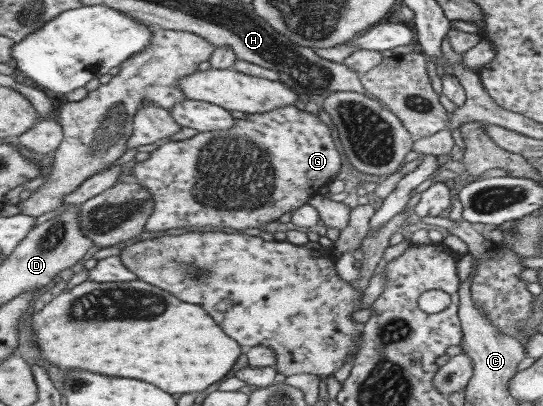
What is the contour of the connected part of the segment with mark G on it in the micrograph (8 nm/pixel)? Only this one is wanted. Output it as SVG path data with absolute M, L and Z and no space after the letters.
M295 105L280 107L267 112L260 115L248 114L246 119L236 121L236 127L226 129L226 131L201 133L190 137L190 139L184 139L184 141L161 142L156 150L149 153L148 159L136 162L129 179L135 180L144 190L148 190L150 196L154 198L154 202L156 202L156 207L146 220L146 231L154 233L154 231L166 231L167 229L180 229L180 227L213 227L214 231L224 231L226 227L237 230L260 227L260 225L271 221L277 221L284 213L296 211L296 209L307 204L308 199L311 199L312 196L319 194L320 188L328 186L336 178L340 167L342 167L342 157L336 143L334 143L332 129L326 123L322 123L319 115L312 115L312 113L307 113L306 110L297 109Z

